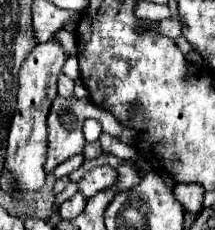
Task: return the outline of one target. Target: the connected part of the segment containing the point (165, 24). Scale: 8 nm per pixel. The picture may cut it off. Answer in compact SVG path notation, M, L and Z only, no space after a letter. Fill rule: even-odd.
M168 19L168 21L160 21L160 25L156 25L156 29L160 31L160 33L164 33L164 35L168 35L170 39L178 39L178 37L182 37L182 25L180 25L180 21L176 23L176 21L172 21L172 19Z

